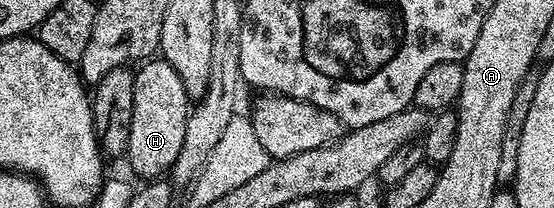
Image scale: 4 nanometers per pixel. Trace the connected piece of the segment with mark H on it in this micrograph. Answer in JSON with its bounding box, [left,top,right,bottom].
[125,58,189,181]

